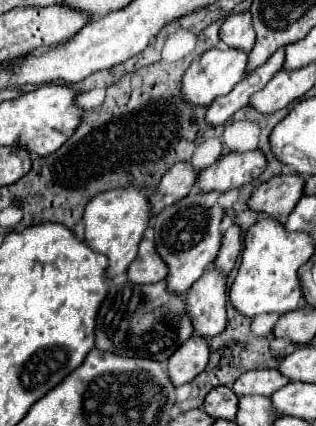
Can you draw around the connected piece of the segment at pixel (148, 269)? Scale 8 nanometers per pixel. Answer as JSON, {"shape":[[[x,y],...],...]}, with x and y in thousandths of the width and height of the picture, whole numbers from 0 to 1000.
{"shape":[[[453,561],[440,570],[440,594],[434,594],[427,613],[408,622],[408,636],[402,636],[408,664],[427,664],[427,669],[497,664],[497,660],[522,655],[522,641],[528,641],[522,617],[497,599],[484,566]]]}

